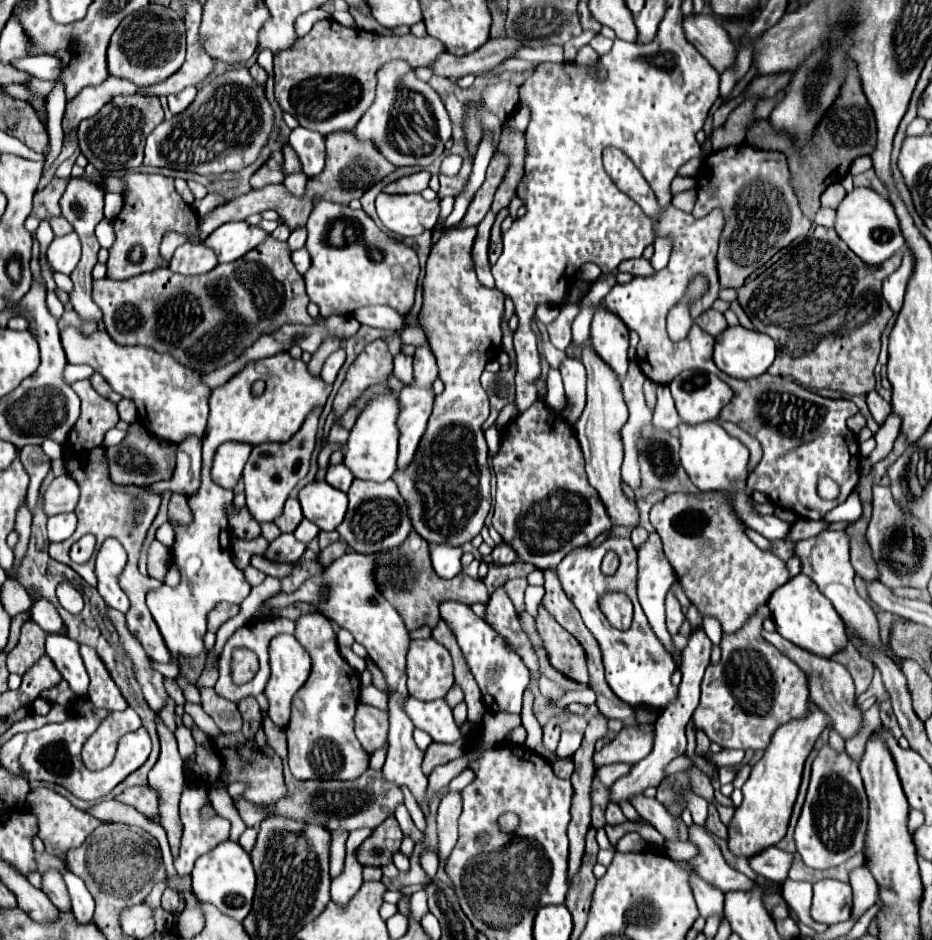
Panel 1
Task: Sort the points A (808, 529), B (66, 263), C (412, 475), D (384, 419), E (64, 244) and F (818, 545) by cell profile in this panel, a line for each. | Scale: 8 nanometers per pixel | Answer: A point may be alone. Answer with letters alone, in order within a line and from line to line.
A
B E
C
D
F

